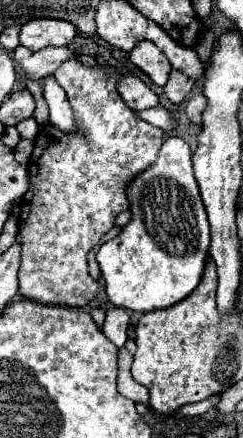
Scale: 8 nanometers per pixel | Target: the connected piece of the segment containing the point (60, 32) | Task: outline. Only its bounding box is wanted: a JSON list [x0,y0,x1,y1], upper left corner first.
[20,19,76,51]

